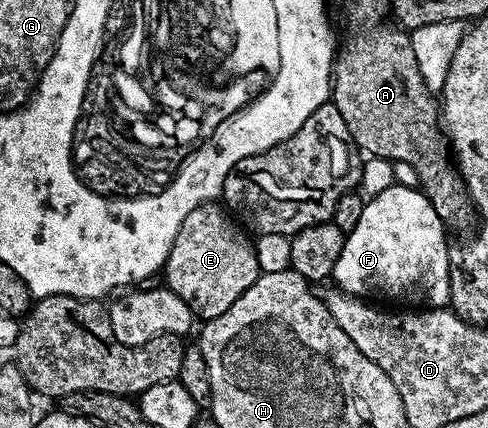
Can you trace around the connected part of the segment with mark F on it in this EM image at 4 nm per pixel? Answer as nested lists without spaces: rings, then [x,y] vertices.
[[[392,183],[391,188],[383,188],[372,200],[368,199],[361,210],[357,226],[343,237],[341,258],[333,273],[338,287],[349,296],[375,298],[384,296],[387,300],[400,300],[403,306],[426,306],[447,308],[451,303],[449,294],[449,262],[451,253],[447,244],[448,229],[443,227],[437,210],[418,187],[406,188]]]

